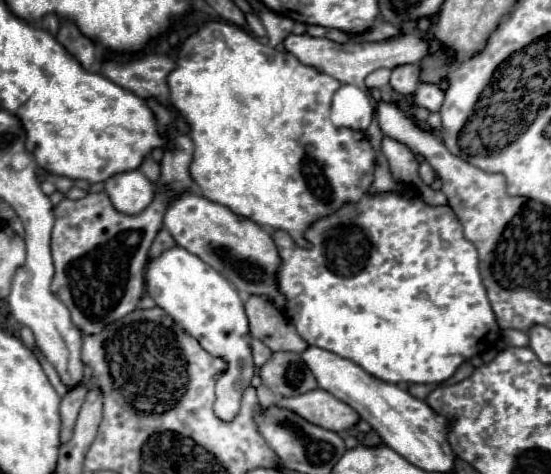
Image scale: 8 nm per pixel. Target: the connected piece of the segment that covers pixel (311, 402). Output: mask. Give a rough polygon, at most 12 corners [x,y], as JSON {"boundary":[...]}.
{"boundary":[[325,389],[283,397],[283,409],[335,433],[359,421]]}

